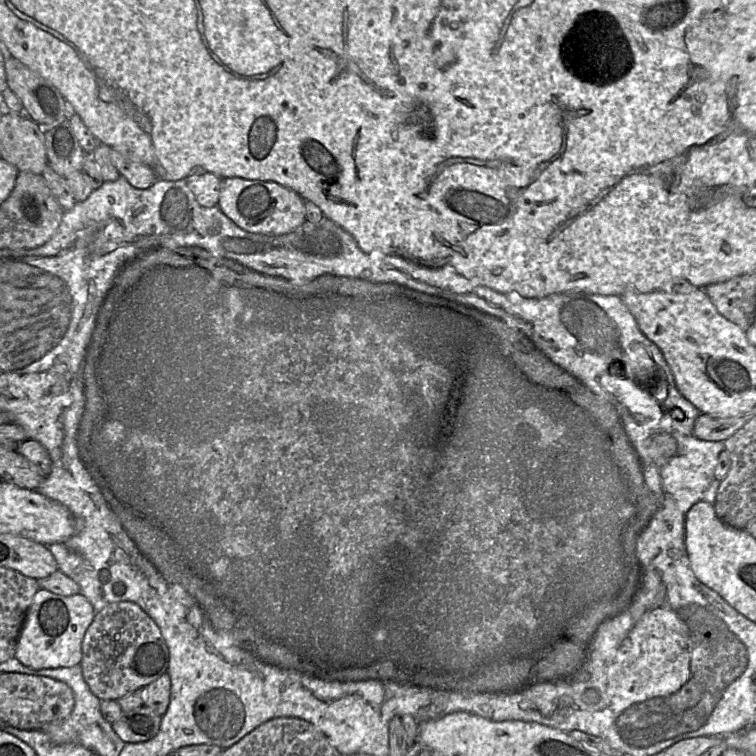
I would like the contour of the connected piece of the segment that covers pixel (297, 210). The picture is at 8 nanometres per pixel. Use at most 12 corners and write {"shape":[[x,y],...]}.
{"shape":[[222,178],[217,206],[238,227],[284,235],[304,199],[273,181]]}

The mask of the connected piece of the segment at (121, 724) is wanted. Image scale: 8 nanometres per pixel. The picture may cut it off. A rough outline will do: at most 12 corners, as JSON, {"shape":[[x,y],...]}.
{"shape":[[146,705],[122,711],[112,723],[126,743],[152,739],[161,717]]}

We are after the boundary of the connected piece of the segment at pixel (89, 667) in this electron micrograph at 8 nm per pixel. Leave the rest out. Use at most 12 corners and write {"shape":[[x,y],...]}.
{"shape":[[136,603],[97,612],[83,677],[118,700],[167,673],[159,626]]}

